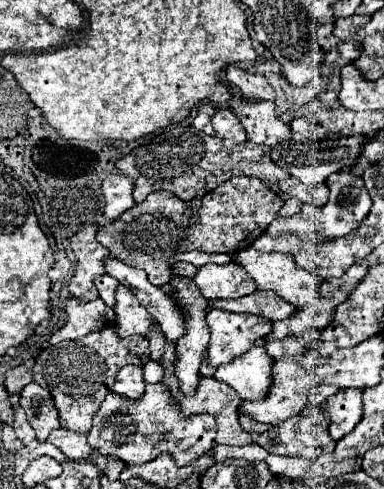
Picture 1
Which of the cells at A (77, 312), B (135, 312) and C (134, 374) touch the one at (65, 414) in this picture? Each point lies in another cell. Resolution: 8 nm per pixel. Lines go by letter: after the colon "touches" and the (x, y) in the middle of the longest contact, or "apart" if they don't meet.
A: touches (83, 336)
B: touches (130, 335)
C: touches (120, 368)

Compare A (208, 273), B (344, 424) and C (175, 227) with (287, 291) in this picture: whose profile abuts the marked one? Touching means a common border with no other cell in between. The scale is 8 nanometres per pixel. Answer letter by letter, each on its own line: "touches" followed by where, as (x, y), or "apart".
A: touches (247, 273)
B: apart
C: touches (243, 250)

